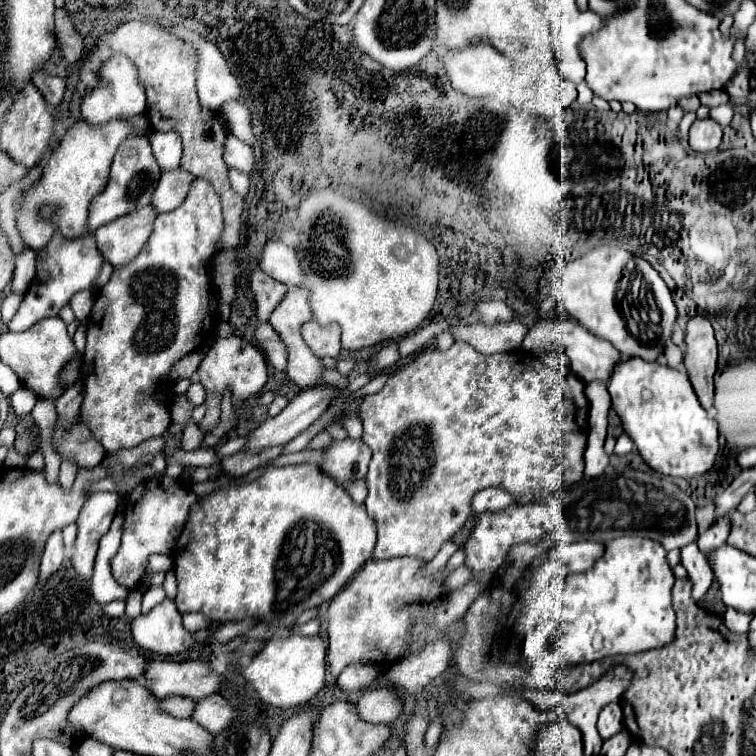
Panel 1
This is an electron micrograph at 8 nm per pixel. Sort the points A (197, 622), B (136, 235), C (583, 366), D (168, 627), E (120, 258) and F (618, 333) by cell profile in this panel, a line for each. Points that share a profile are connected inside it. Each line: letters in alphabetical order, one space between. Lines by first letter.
A
B E
C
D
F

